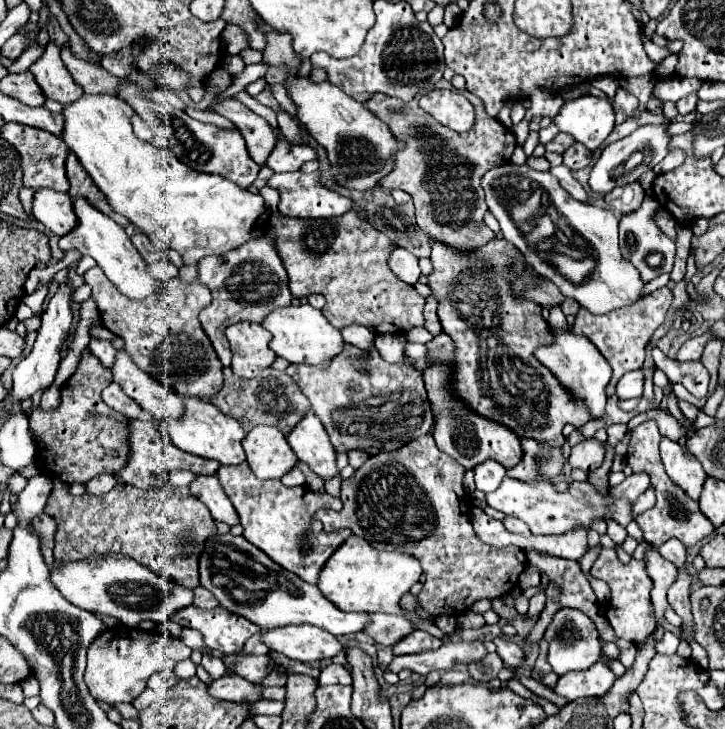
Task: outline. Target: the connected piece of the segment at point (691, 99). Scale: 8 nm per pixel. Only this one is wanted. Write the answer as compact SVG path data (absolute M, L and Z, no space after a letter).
M696 93L680 99L680 101L678 101L678 111L680 111L682 115L686 115L686 113L690 113L690 111L696 111L696 101L698 101L698 95L696 95Z

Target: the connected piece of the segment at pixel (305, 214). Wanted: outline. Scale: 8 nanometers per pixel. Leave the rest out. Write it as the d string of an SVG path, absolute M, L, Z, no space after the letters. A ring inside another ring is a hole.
M294 171L294 173L280 173L280 175L274 175L268 185L278 189L280 191L280 205L278 205L278 211L286 217L296 217L296 219L334 219L338 215L344 215L346 211L352 209L352 201L338 195L338 193L332 193L330 189L322 187L320 185L320 173L314 171L314 173L302 173L302 171Z

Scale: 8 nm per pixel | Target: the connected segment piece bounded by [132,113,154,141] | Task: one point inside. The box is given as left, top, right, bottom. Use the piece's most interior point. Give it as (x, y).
(141, 129)

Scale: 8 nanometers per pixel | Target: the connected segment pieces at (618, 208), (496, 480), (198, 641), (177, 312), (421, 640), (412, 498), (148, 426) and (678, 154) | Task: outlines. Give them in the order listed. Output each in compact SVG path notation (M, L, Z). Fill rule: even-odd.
M630 183L626 187L618 187L610 191L610 195L604 197L604 201L616 211L616 213L630 213L640 207L644 199L644 189L638 183Z
M484 461L482 465L478 465L474 469L474 475L476 475L476 489L484 491L484 493L492 493L500 487L504 475L506 475L506 469L496 463L496 461Z
M182 629L182 633L180 633L180 639L186 643L186 647L190 647L192 651L204 651L206 649L206 645L204 645L204 641L202 641L202 635L198 633L198 631L194 631L194 629Z
M100 267L86 271L84 281L92 287L102 325L124 339L124 351L142 371L182 397L202 397L210 401L222 389L222 363L198 321L200 311L210 305L212 299L200 281L182 285L180 279L174 277L166 281L166 287L144 301L132 301L120 295L106 275L102 275Z
M414 631L412 635L408 635L406 639L398 641L394 645L394 655L412 655L412 653L424 653L424 651L432 651L432 649L438 649L442 647L442 641L432 637L430 633L426 631Z
M424 435L420 439L410 441L398 451L382 451L372 455L350 479L342 481L342 503L344 509L334 515L334 511L318 511L314 519L322 523L326 533L334 529L348 527L354 535L364 537L376 549L402 551L414 555L424 569L424 587L418 595L418 603L424 611L434 615L456 615L466 613L474 601L484 597L504 597L518 583L520 573L524 571L528 559L526 553L518 547L490 547L482 543L470 521L470 497L462 487L462 477L466 469L450 455L442 453L432 435Z
M138 421L130 423L130 455L126 467L120 471L120 481L138 489L158 489L168 483L168 473L188 469L196 475L214 475L218 471L218 463L210 459L202 459L178 449L166 435L162 435L154 421Z
M672 151L672 153L662 161L662 163L658 163L658 165L654 167L654 173L656 173L656 175L666 173L666 171L678 167L680 163L684 163L684 159L686 159L686 153L684 153L684 151Z

